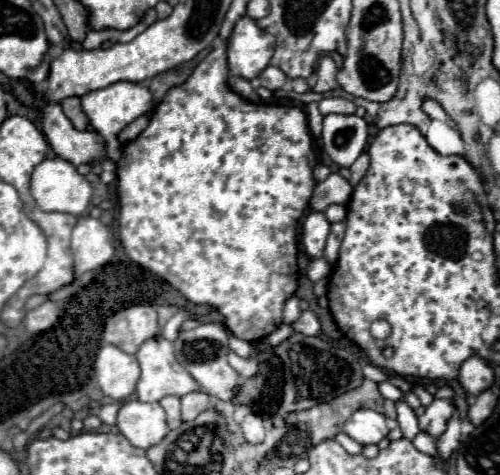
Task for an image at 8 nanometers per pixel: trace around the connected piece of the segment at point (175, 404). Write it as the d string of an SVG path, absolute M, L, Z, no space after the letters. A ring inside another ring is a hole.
M166 396L160 400L160 404L164 406L166 414L168 414L168 426L174 430L182 424L182 418L180 418L180 398L178 396Z

